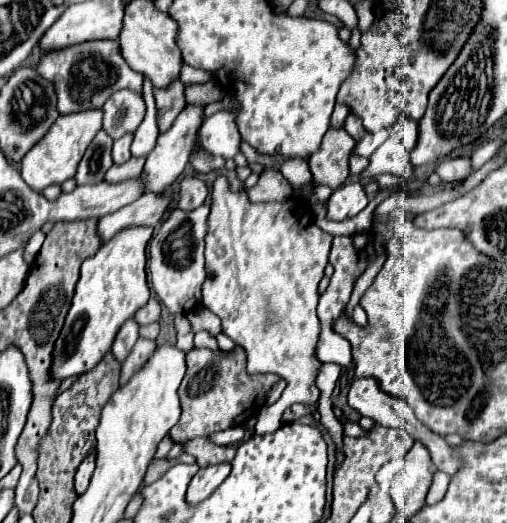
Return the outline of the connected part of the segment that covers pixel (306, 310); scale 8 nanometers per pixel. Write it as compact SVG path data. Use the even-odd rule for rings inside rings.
M218 176L216 182L214 182L214 190L212 190L212 212L208 216L208 234L206 234L206 282L202 286L202 302L204 306L214 312L220 320L222 320L222 332L226 336L230 336L234 340L236 346L244 348L246 356L248 356L248 372L274 372L278 374L280 378L284 378L288 382L286 386L286 395L281 395L276 404L272 406L266 406L262 408L262 416L258 416L258 422L256 422L256 434L270 434L274 430L278 430L280 426L280 416L282 412L292 406L292 404L304 404L304 406L314 406L318 402L318 388L316 388L316 374L318 374L318 368L322 366L316 356L314 356L314 348L316 348L316 342L318 342L318 334L320 334L320 324L318 324L318 316L316 316L316 304L318 304L318 282L324 278L324 268L328 264L328 252L330 252L330 246L332 246L332 236L324 230L320 230L308 210L296 204L294 200L286 200L282 204L276 204L276 202L266 202L266 204L252 204L248 200L248 196L244 196L242 192L230 192L228 190L228 182L226 182L226 176Z

